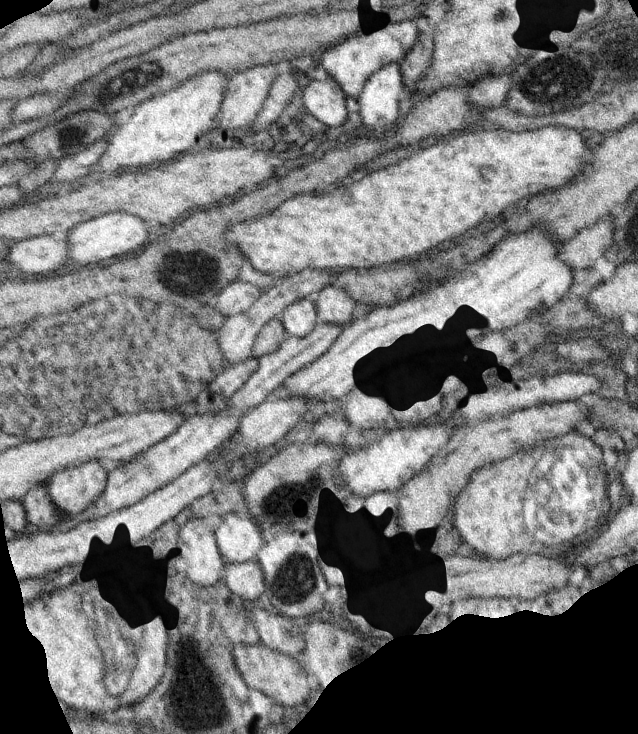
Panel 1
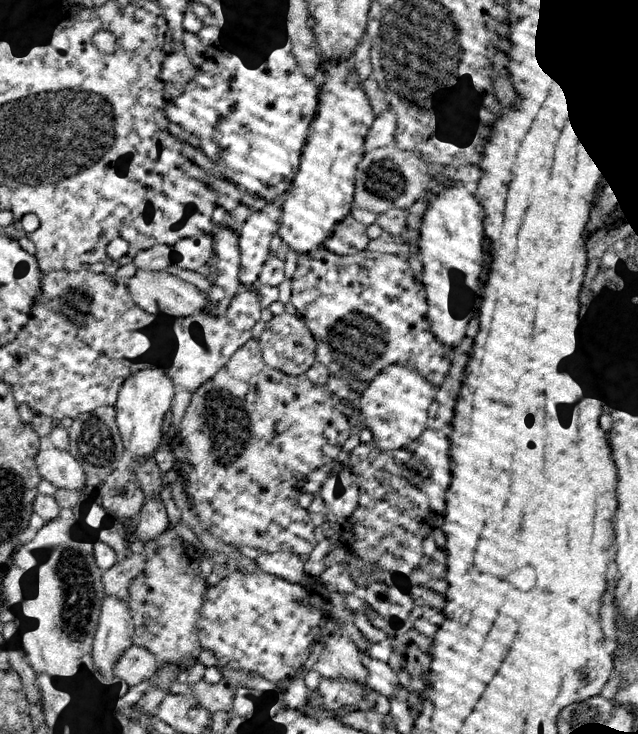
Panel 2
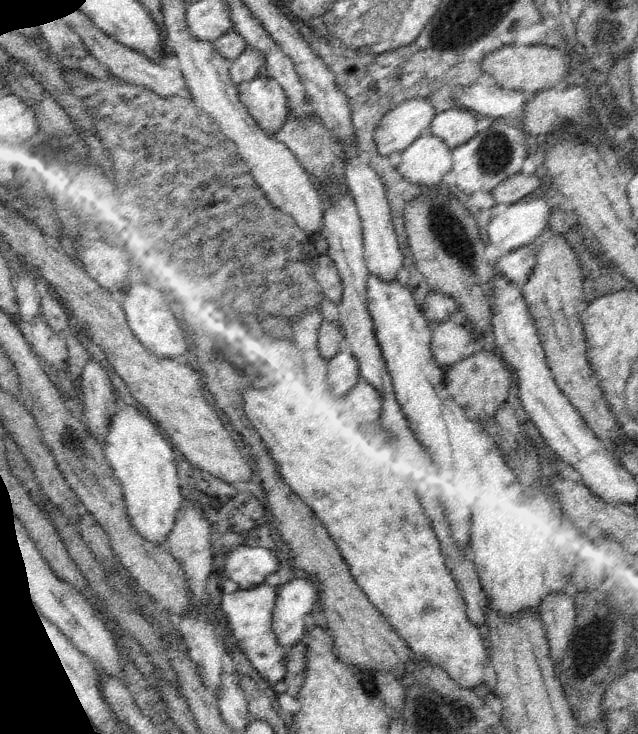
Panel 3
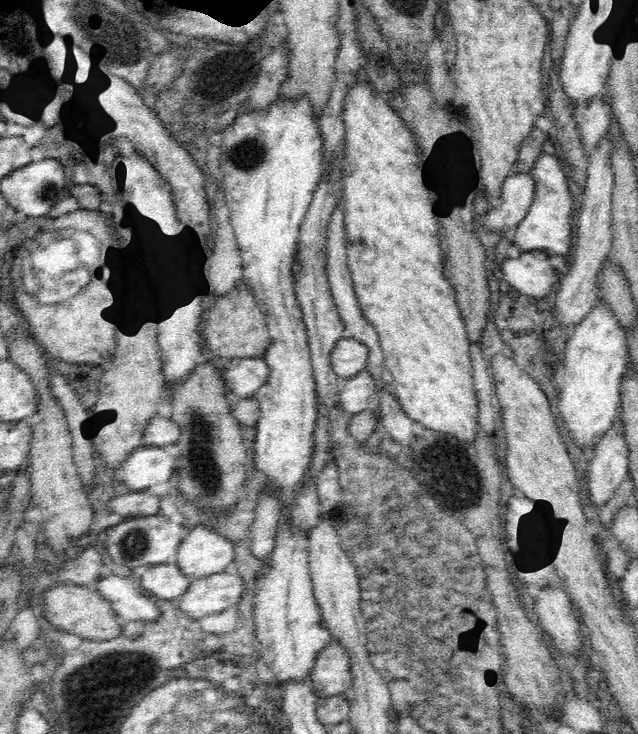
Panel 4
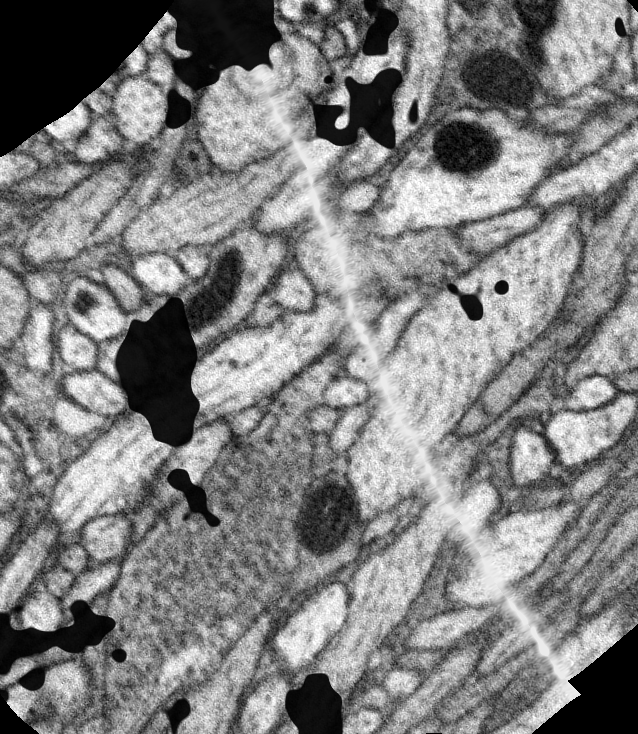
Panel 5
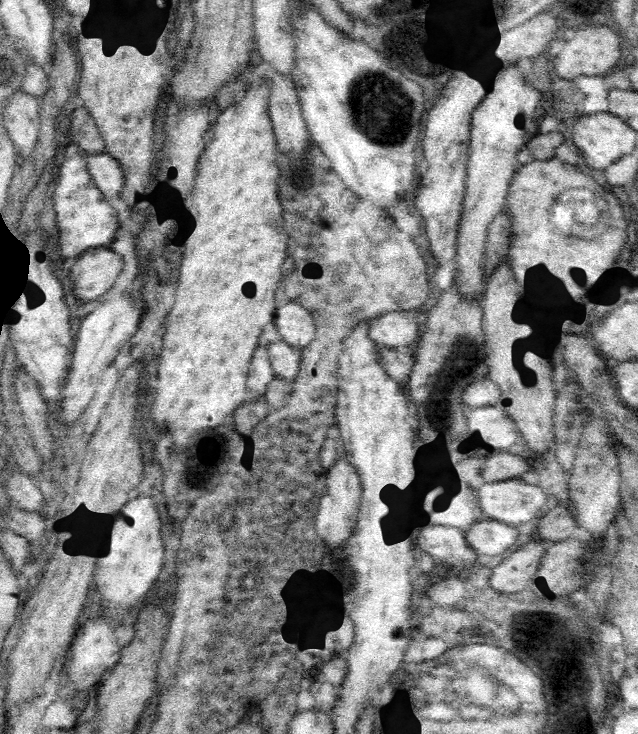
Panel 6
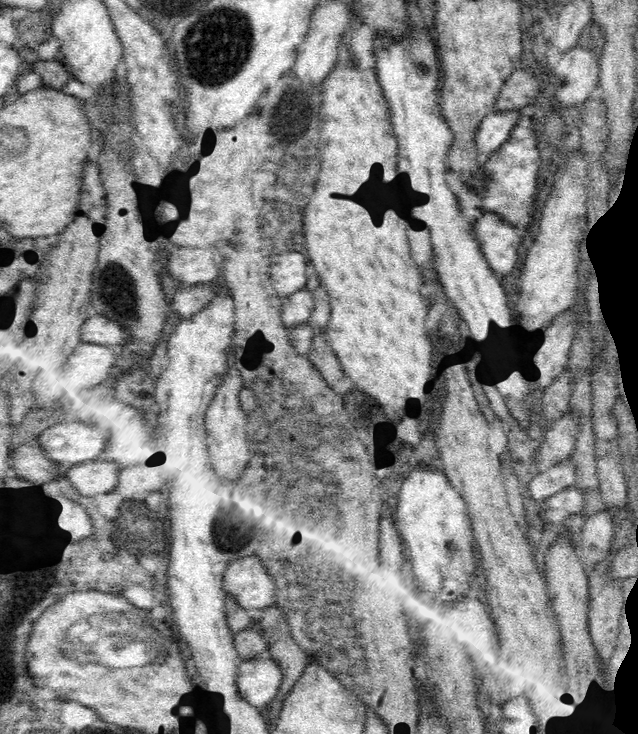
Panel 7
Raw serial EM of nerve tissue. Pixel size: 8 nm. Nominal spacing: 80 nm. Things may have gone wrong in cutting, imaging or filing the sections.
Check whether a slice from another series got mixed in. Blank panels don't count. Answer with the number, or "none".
2

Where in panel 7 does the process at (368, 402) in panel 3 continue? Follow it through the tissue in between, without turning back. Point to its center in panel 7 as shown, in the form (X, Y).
(289, 272)

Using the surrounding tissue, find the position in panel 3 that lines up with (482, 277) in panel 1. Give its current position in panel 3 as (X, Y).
(491, 515)

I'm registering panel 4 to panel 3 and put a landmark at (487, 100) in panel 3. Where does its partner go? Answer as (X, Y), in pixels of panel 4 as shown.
(118, 594)

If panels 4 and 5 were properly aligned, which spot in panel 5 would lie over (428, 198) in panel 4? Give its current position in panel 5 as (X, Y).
(530, 320)

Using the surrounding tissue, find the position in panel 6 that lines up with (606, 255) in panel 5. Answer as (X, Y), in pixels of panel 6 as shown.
(210, 77)

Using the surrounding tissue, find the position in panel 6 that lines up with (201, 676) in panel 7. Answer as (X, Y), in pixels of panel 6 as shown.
(363, 725)

